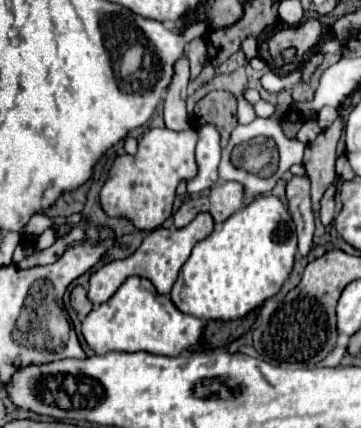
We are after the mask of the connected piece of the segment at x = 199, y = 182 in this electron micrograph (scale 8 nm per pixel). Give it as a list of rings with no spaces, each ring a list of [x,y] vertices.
[[[205,125],[199,129],[197,141],[197,175],[187,183],[189,193],[199,193],[209,189],[217,183],[217,167],[221,159],[221,145],[219,145],[219,131],[215,125]]]

